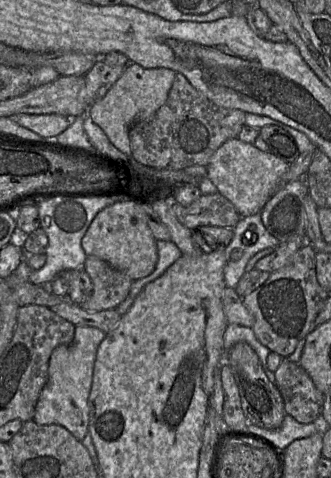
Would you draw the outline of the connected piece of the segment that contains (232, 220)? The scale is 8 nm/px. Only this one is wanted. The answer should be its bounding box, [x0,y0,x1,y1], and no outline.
[171,192,241,230]

